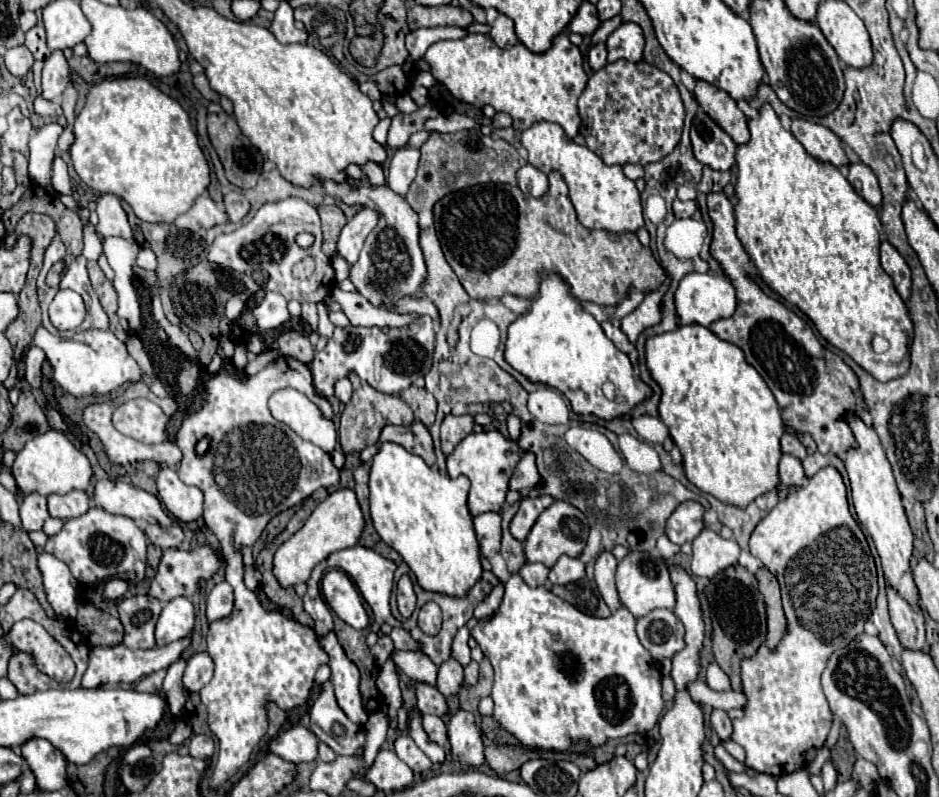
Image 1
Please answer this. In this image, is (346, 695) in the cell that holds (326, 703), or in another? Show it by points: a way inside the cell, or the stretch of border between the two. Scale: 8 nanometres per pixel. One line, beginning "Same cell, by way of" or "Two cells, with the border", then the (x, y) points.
Two cells, with the border (331, 681), (338, 706), (354, 724), (364, 727)

